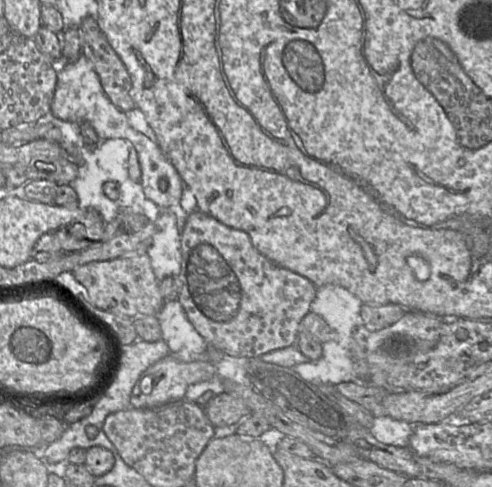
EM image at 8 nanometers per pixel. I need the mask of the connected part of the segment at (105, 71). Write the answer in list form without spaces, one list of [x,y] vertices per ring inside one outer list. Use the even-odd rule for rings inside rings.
[[[85,17],[78,29],[82,54],[91,61],[110,101],[123,112],[134,109],[130,75],[101,31],[96,17]]]

